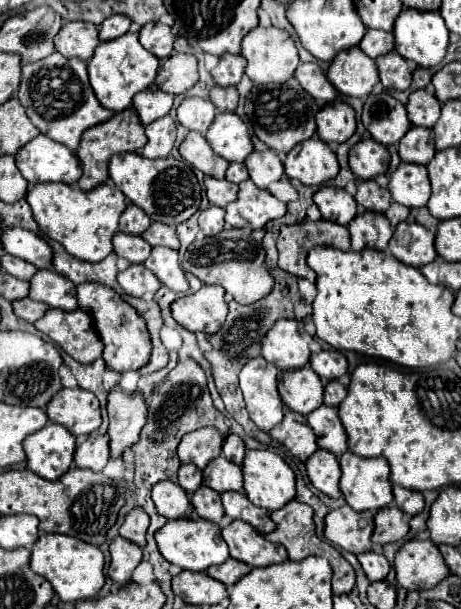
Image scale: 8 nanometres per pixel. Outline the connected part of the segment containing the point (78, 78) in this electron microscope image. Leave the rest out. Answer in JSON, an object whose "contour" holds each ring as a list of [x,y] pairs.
{"contour":[[[54,52],[52,56],[34,64],[26,64],[22,68],[18,98],[26,108],[32,124],[52,140],[66,144],[70,150],[78,148],[84,130],[110,120],[110,116],[114,114],[102,108],[96,100],[92,86],[88,82],[86,62],[78,58],[64,58],[60,52]]]}

